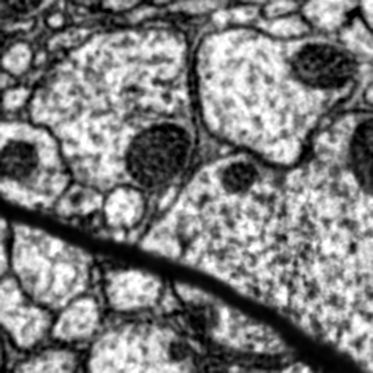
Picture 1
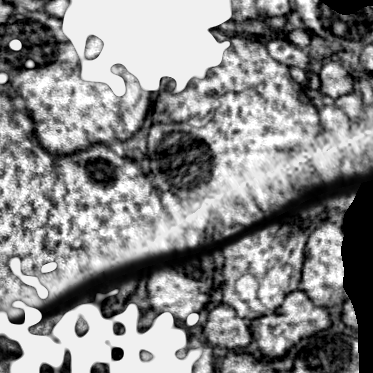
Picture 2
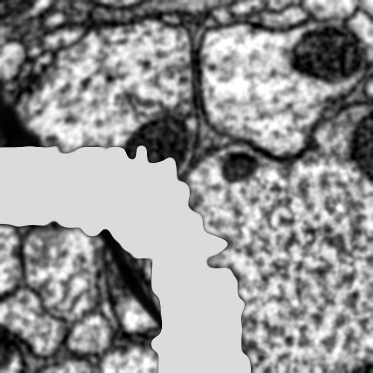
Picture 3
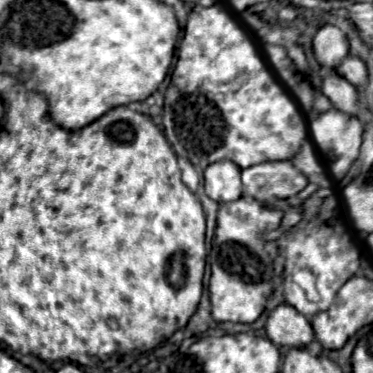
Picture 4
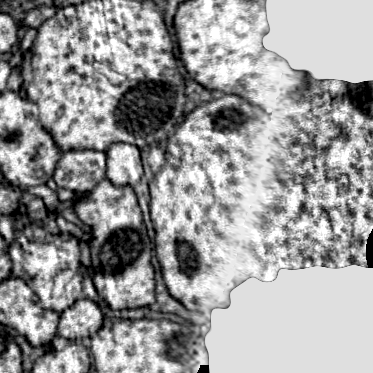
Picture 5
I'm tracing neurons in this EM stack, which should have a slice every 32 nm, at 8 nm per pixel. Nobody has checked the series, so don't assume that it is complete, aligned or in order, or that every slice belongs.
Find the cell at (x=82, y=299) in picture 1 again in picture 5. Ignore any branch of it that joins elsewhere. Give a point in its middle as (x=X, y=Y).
(x=82, y=320)

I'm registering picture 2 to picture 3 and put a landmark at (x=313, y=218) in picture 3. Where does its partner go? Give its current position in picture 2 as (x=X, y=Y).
(x=25, y=219)

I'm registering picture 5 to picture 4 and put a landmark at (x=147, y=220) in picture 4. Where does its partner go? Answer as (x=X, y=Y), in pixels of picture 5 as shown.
(x=207, y=209)

